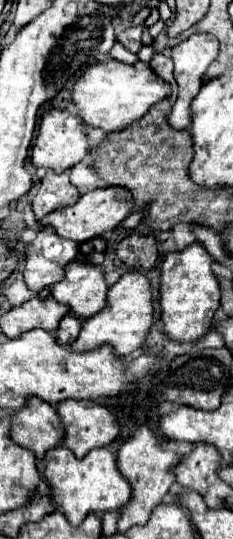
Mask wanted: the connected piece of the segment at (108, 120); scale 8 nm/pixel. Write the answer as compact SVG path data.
M102 61L88 67L82 79L74 85L72 101L80 109L80 117L86 125L100 127L104 131L126 129L132 121L138 121L148 113L148 109L170 95L170 83L160 79L146 63L126 65L120 61Z

